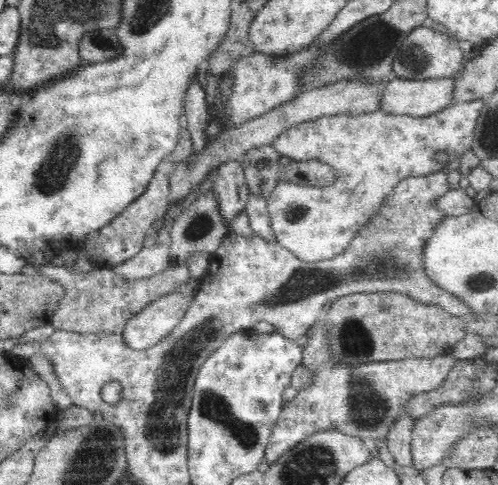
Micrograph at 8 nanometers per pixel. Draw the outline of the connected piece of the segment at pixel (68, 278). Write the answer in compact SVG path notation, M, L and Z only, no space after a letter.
M50 262L38 266L37 273L59 281L65 289L50 325L54 326L55 330L82 332L82 334L84 332L123 332L128 320L143 307L192 279L187 266L170 267L142 279L122 279L118 277L119 273L114 273L110 268L101 268L90 273L76 273L68 268L64 269L63 266L56 267Z

